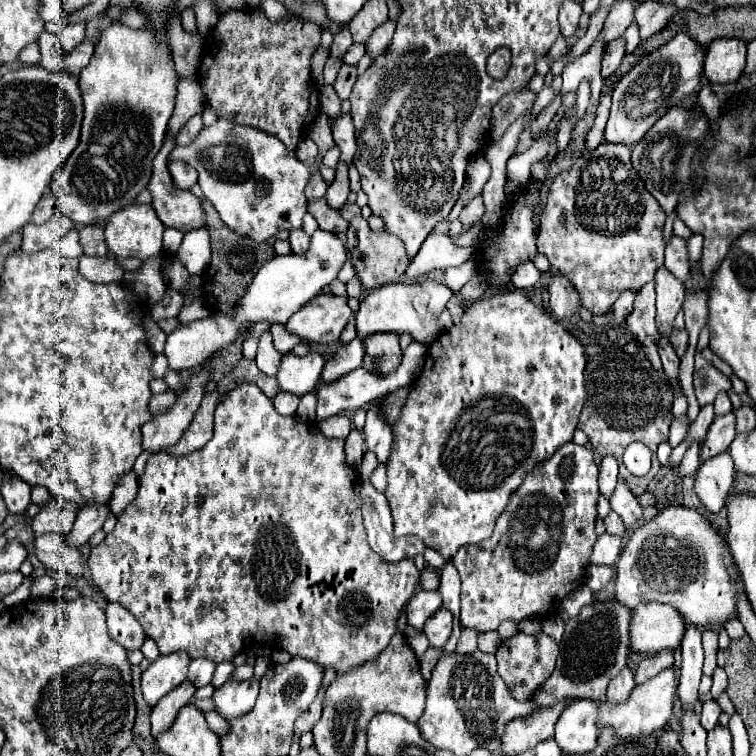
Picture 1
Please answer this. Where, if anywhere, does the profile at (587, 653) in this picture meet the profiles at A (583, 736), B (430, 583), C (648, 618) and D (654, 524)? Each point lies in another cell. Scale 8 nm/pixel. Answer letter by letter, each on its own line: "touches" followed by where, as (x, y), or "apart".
A: touches (587, 698)
B: apart
C: touches (627, 631)
D: touches (621, 604)

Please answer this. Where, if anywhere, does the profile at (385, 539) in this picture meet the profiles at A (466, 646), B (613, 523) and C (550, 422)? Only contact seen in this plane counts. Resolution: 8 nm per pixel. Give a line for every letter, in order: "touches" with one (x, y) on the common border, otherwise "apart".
A: apart
B: apart
C: touches (393, 524)

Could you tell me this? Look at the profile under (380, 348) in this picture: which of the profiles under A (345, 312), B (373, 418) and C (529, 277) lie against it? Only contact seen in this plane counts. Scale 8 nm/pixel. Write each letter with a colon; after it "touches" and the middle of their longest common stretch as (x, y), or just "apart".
A: apart
B: apart
C: apart

